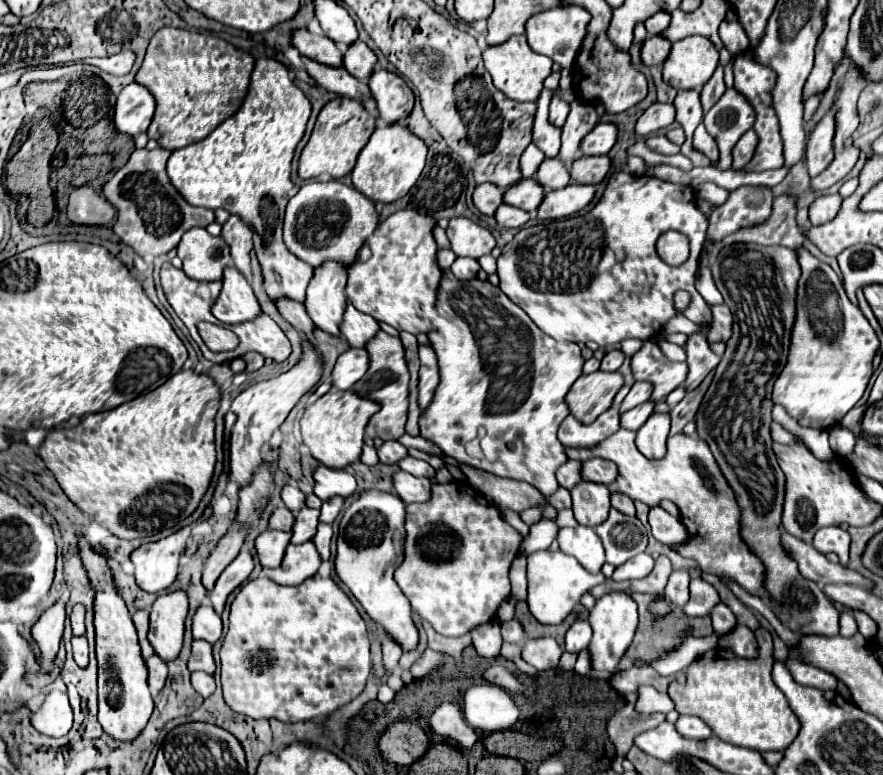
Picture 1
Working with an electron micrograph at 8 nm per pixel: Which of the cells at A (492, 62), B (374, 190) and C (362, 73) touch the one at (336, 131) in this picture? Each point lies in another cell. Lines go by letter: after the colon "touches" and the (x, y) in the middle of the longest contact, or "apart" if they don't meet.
A: apart
B: touches (360, 151)
C: apart

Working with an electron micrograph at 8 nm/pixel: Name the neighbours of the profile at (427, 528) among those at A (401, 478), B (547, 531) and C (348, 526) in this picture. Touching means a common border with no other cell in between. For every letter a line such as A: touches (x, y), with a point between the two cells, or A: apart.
A: touches (423, 501)
B: touches (520, 544)
C: touches (401, 561)

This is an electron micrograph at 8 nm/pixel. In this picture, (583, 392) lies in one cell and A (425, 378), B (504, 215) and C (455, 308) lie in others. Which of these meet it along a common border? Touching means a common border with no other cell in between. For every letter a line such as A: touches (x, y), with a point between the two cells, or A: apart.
A: apart
B: apart
C: touches (568, 392)

